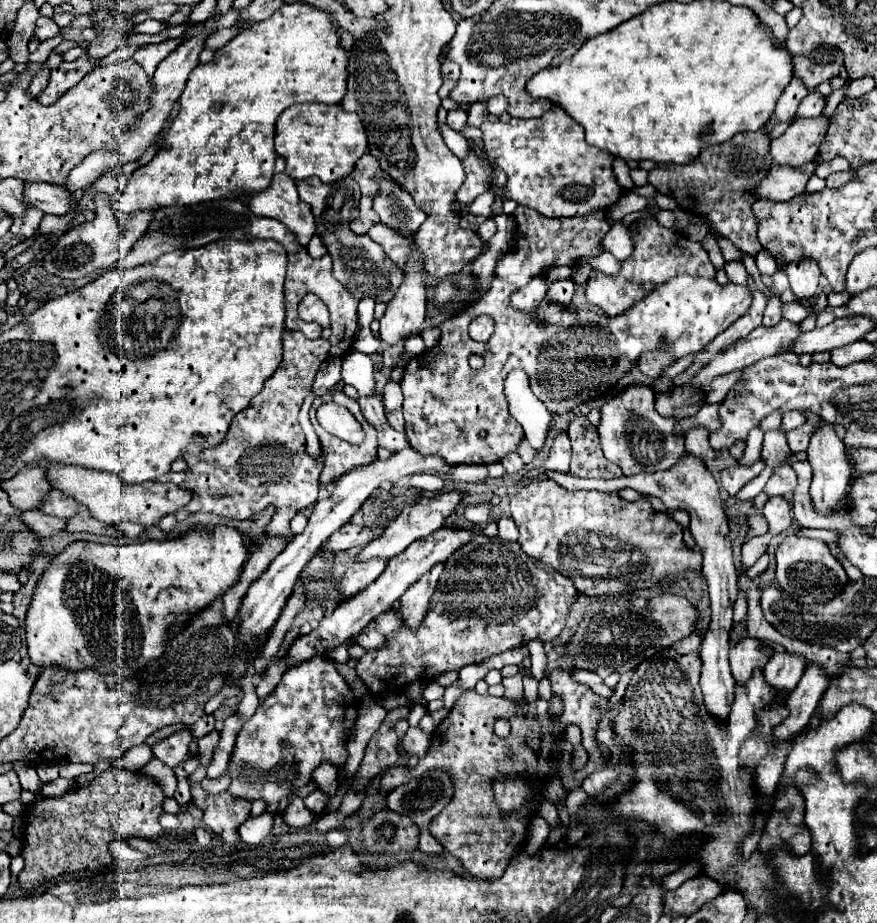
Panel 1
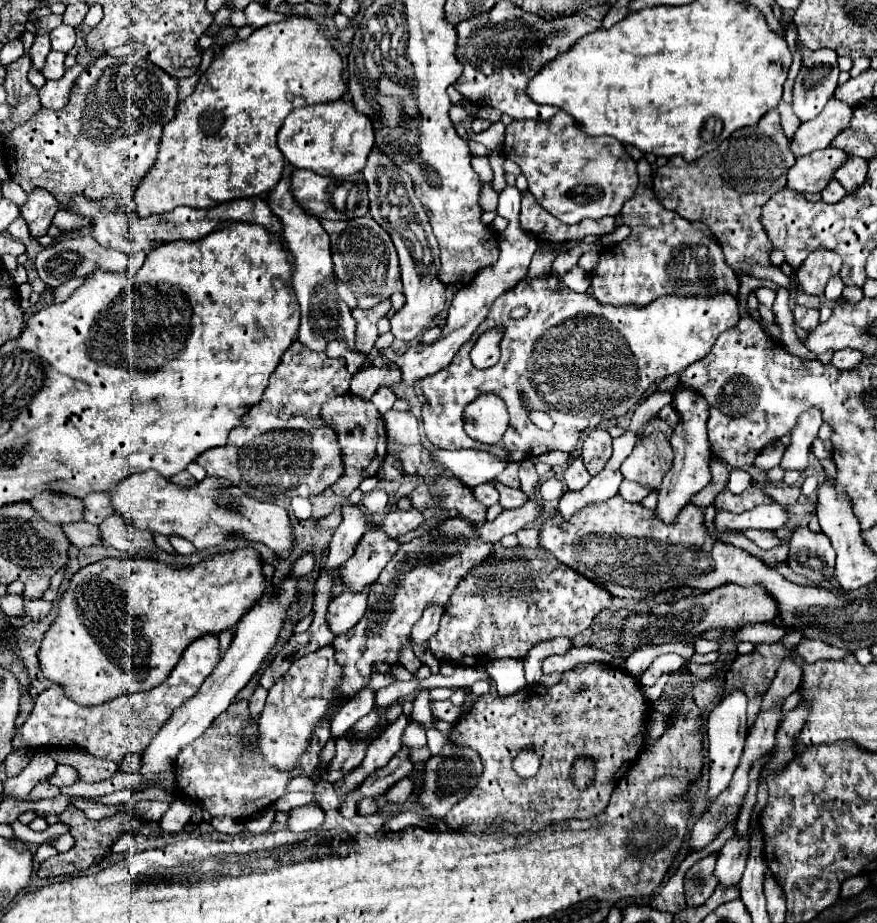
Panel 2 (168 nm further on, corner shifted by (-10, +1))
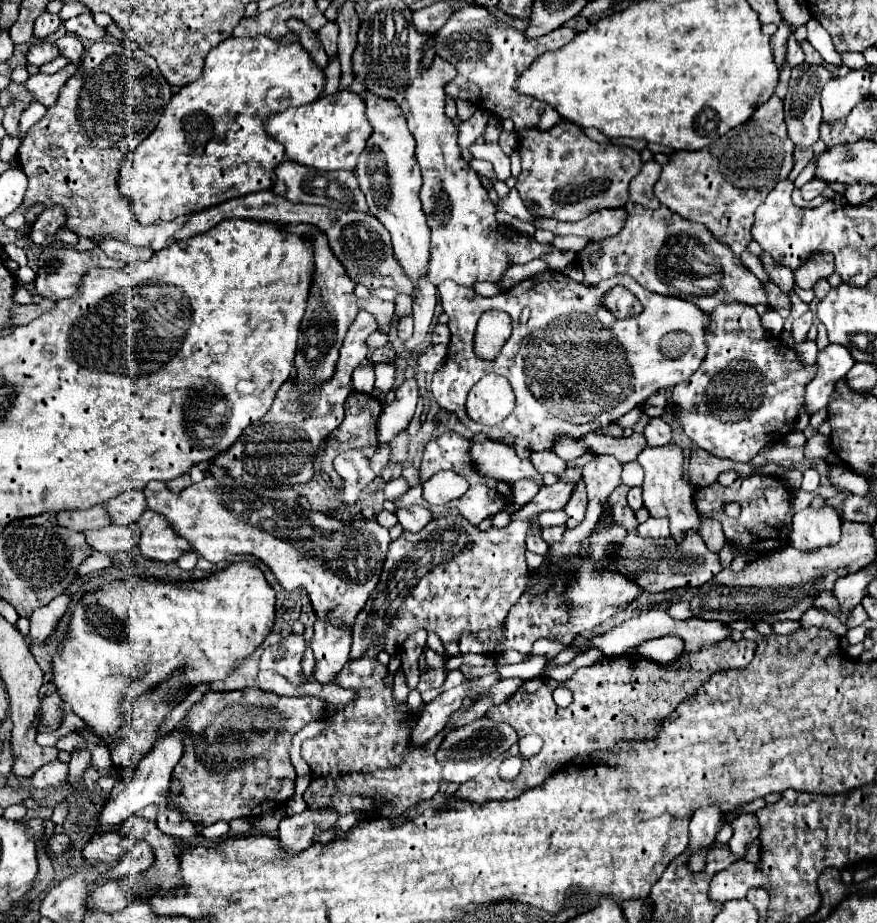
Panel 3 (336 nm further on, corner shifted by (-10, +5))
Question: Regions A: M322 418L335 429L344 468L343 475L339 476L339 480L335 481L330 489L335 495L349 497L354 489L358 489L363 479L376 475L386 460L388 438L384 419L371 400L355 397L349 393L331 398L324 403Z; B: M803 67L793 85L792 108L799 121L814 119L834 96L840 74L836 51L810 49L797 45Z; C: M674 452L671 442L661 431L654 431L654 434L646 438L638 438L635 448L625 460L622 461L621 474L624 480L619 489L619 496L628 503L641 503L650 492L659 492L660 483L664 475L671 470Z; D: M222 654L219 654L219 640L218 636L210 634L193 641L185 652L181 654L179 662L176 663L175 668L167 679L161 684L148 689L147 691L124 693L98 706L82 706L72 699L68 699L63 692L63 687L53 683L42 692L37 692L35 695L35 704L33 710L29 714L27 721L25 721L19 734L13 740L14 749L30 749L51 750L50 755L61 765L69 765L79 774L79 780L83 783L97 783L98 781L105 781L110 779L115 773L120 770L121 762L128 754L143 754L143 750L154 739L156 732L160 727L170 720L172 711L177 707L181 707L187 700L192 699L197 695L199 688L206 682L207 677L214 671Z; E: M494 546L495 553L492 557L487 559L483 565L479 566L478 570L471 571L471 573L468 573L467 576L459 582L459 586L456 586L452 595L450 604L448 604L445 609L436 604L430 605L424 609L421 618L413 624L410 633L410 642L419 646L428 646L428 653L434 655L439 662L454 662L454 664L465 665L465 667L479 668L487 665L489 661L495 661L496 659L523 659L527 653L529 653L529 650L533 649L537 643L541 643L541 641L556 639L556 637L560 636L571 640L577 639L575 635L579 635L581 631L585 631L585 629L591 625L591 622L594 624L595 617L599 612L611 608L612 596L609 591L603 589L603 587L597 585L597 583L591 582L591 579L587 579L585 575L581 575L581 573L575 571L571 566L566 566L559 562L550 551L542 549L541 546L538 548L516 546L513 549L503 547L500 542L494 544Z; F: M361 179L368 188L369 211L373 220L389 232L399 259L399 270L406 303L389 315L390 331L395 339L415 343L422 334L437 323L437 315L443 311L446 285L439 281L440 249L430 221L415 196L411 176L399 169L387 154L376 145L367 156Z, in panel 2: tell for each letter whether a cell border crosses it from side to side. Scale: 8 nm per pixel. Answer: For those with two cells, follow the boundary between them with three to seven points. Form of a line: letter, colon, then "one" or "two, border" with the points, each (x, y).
A: one
B: one
C: two, border (624, 480), (634, 481), (649, 492)
D: two, border (50, 749), (77, 747), (86, 754), (112, 761), (119, 766)
E: two, border (445, 609), (441, 615), (438, 629), (426, 644)
F: one

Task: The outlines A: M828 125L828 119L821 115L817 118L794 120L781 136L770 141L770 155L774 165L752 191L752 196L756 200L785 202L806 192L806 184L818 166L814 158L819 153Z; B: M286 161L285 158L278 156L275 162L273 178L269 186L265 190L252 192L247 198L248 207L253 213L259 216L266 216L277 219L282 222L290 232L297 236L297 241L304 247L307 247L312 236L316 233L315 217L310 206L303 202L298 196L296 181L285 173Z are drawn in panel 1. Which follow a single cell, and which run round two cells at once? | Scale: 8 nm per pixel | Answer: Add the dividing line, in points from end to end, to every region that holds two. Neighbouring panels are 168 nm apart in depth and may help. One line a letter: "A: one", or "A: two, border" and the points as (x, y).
A: two, border (813, 161), (806, 161), (797, 167), (793, 167), (790, 164), (774, 164)
B: one

